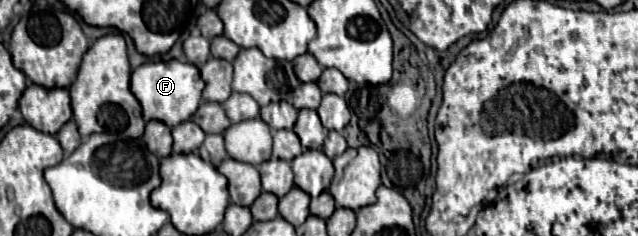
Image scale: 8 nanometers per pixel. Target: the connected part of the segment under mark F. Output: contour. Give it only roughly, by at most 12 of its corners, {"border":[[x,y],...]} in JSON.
{"border":[[148,62],[130,88],[146,122],[178,126],[204,80],[188,62]]}

